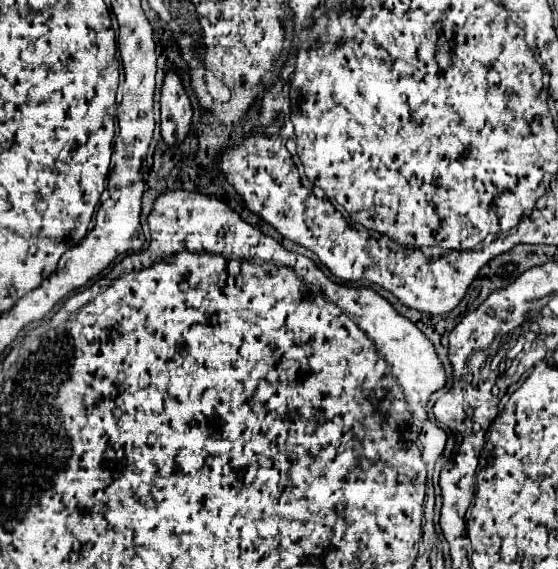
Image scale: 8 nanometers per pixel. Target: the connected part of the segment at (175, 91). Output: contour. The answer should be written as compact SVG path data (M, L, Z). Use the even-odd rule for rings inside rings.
M168 70L162 82L160 116L162 116L162 138L166 140L166 144L182 142L190 130L192 106L174 70Z

